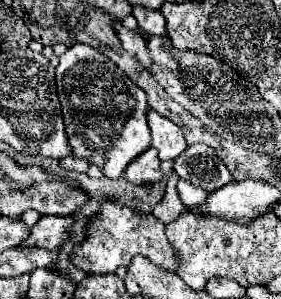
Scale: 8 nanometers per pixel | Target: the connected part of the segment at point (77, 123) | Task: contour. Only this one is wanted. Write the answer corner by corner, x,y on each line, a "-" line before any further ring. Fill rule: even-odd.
82,43
72,45
60,57
56,87
72,153
102,167
110,179
122,177
126,165
150,147
146,93
114,61

